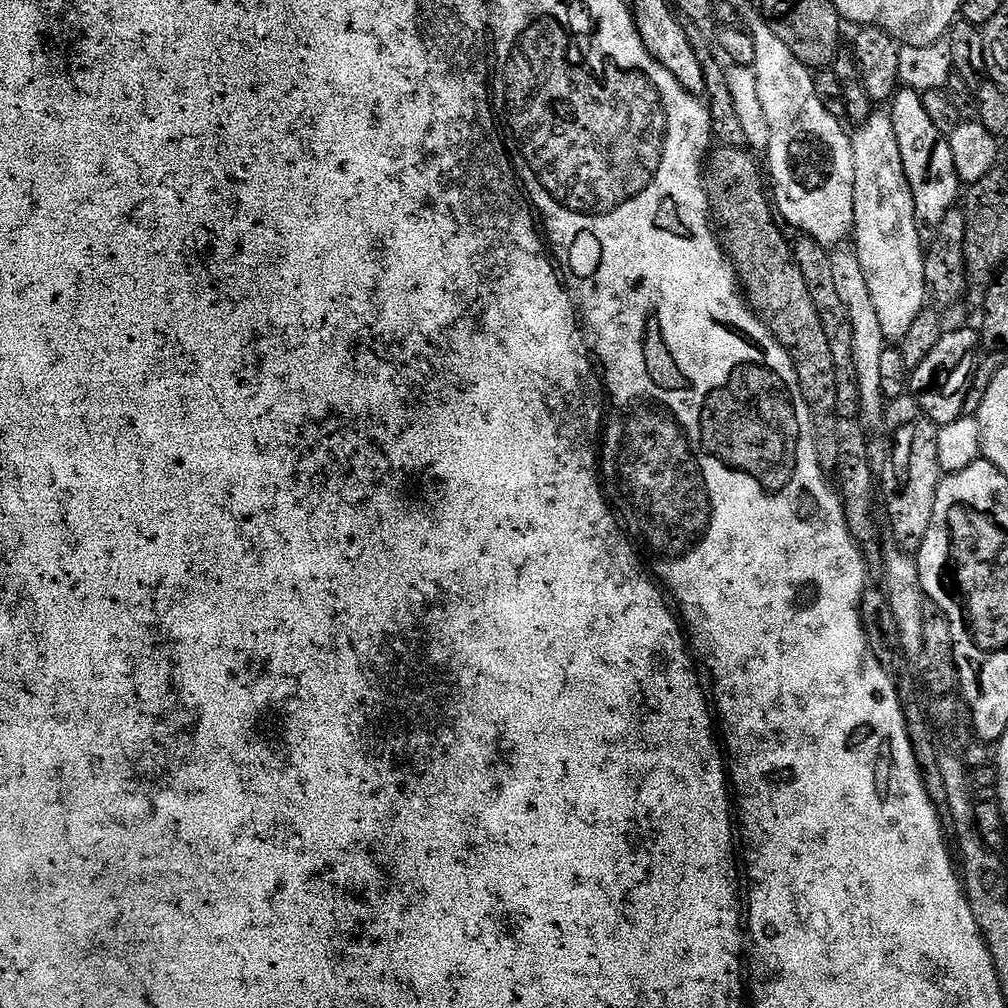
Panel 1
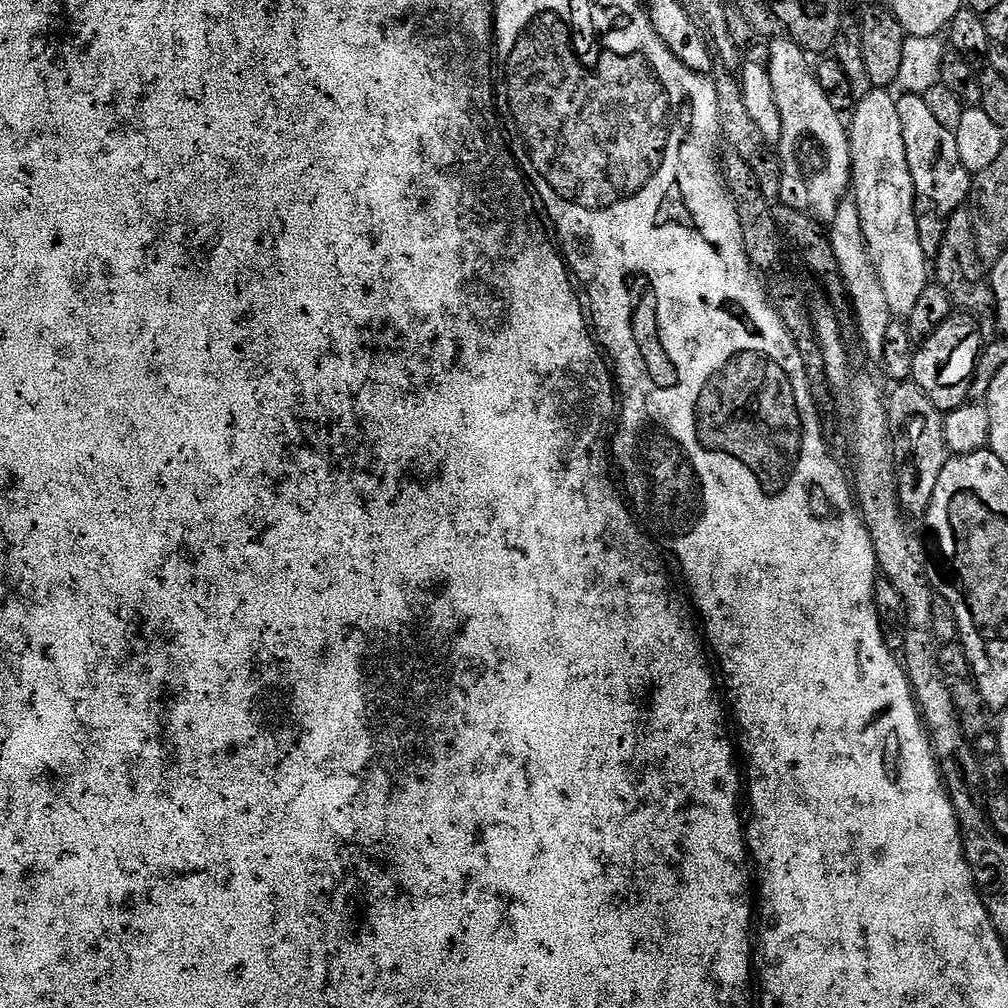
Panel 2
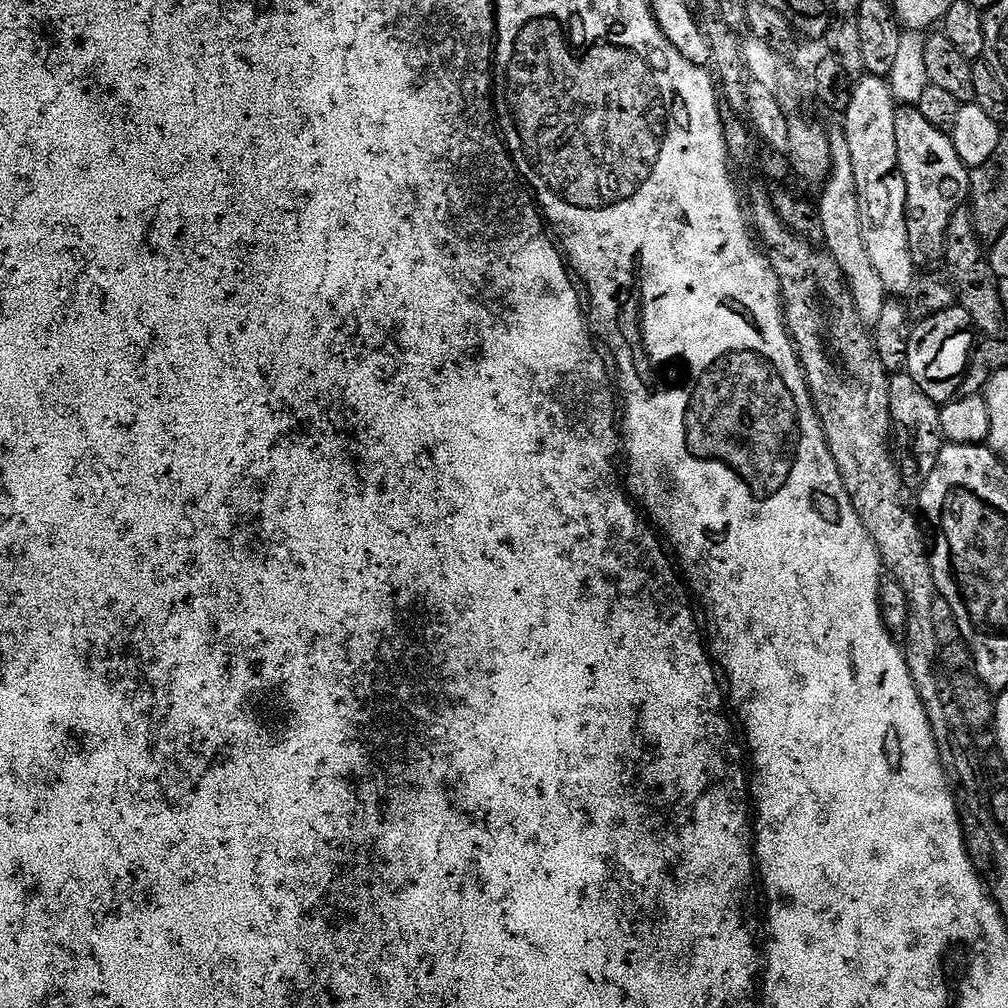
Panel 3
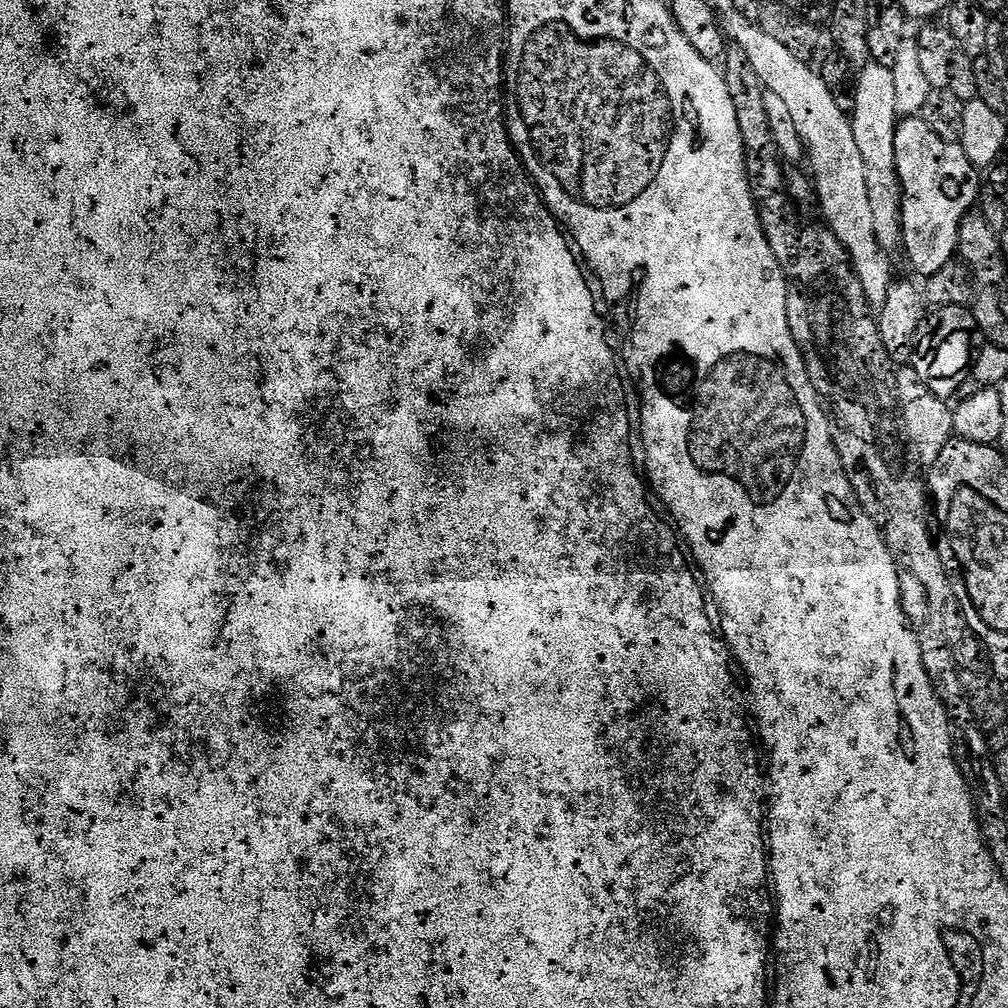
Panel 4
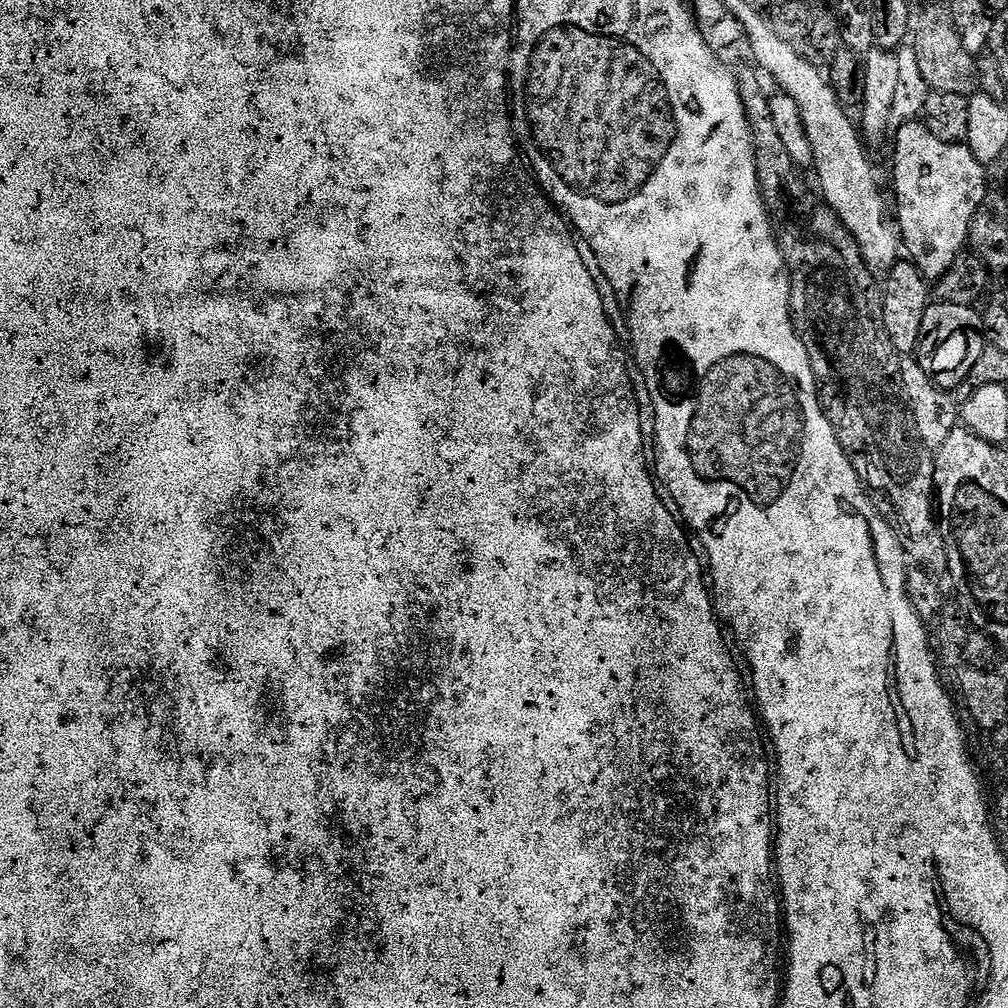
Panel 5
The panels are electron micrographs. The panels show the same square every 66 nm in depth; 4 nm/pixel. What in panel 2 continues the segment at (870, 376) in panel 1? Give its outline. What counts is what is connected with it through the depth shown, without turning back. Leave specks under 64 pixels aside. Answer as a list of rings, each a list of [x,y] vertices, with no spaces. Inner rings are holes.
[[[848,200],[841,201],[834,218],[829,223],[828,237],[836,258],[837,275],[842,279],[853,314],[854,326],[858,328],[858,336],[864,344],[867,356],[872,359],[872,362],[878,362],[882,356],[887,328],[893,323],[894,317],[888,308],[876,272],[869,262],[869,256],[866,254],[859,214],[854,203]]]

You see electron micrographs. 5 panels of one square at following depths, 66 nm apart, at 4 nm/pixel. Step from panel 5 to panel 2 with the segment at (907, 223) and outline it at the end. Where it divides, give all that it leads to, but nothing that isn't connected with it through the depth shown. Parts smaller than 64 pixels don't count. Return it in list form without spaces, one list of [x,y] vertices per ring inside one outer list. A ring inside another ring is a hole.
[[[904,94],[896,100],[902,138],[905,140],[906,162],[913,179],[916,195],[916,220],[918,240],[928,258],[936,258],[942,246],[944,228],[952,213],[965,207],[972,188],[973,177],[958,158],[958,142],[955,132],[941,126],[926,107],[923,95]]]

